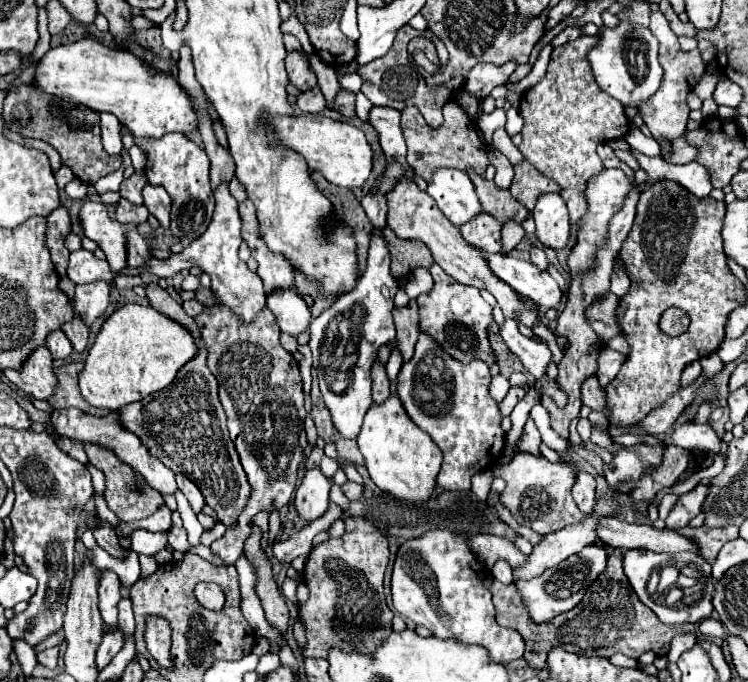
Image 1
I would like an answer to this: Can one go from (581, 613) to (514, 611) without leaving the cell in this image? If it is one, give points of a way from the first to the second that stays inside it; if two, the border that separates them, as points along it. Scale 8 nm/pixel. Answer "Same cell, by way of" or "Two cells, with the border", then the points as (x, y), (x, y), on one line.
Same cell, by way of (578, 619), (546, 636)

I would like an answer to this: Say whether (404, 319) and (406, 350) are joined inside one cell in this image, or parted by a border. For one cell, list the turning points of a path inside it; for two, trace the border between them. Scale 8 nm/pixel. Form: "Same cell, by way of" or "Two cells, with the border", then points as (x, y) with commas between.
Same cell, by way of (404, 335)

